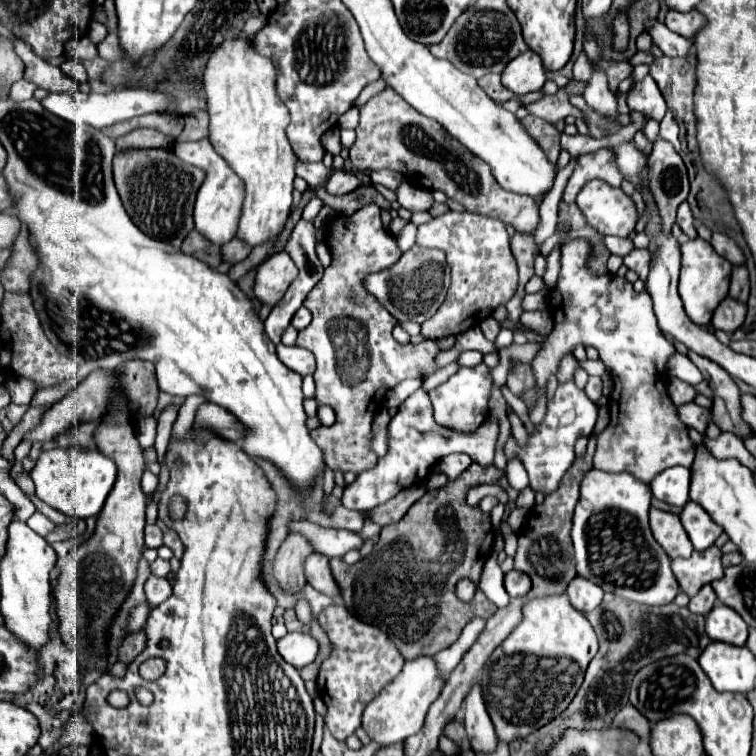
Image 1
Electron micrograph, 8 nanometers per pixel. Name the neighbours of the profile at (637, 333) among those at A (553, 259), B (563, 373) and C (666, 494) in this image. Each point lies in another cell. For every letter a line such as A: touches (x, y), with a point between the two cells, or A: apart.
A: touches (560, 269)
B: touches (560, 360)
C: touches (669, 467)

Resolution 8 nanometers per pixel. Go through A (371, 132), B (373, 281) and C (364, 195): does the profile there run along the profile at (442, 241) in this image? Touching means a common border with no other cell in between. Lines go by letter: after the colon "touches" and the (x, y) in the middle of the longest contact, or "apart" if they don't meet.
A: touches (486, 215)
B: touches (449, 276)
C: apart

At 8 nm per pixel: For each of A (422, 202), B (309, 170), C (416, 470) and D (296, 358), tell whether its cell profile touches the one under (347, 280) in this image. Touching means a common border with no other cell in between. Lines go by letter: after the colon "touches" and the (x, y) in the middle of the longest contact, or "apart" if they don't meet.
A: apart
B: apart
C: touches (368, 468)
D: touches (312, 353)

